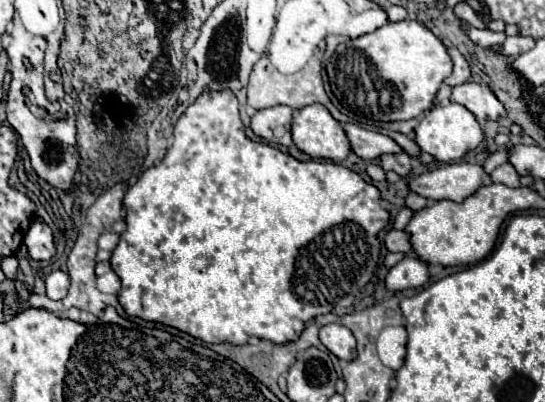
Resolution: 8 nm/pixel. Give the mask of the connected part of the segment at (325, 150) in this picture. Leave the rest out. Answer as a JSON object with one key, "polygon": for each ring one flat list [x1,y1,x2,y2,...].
{"polygon":[[307,105,293,115,293,143,299,151,313,159,329,159,341,163,351,147,339,121,323,105]]}

